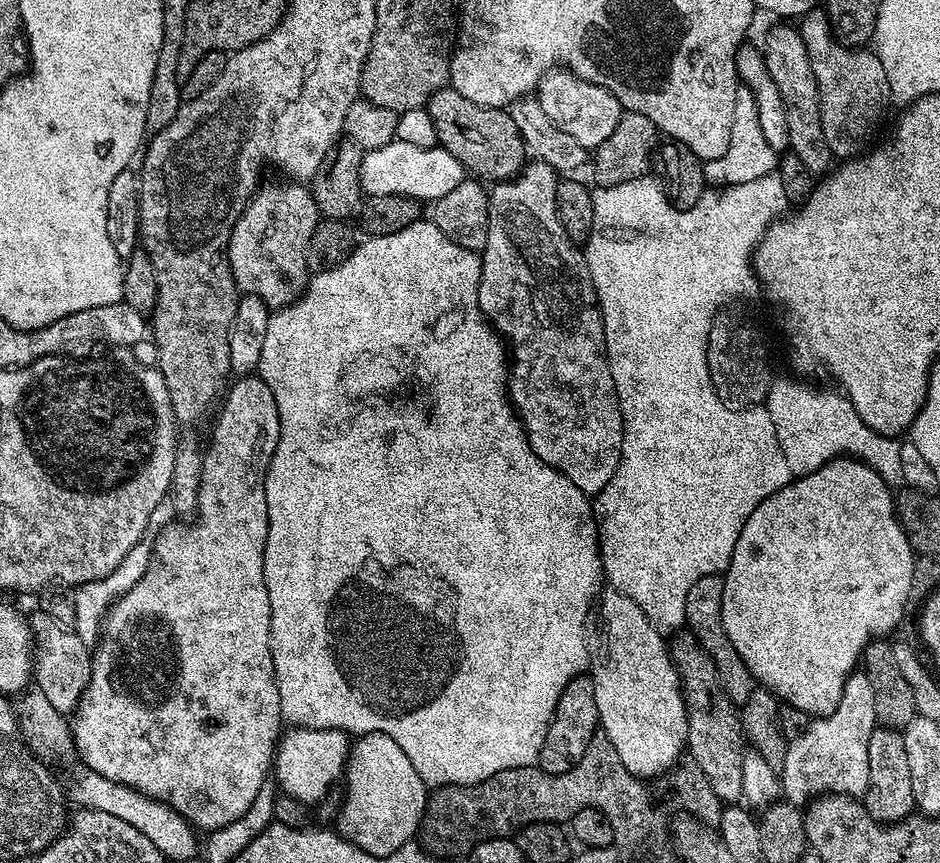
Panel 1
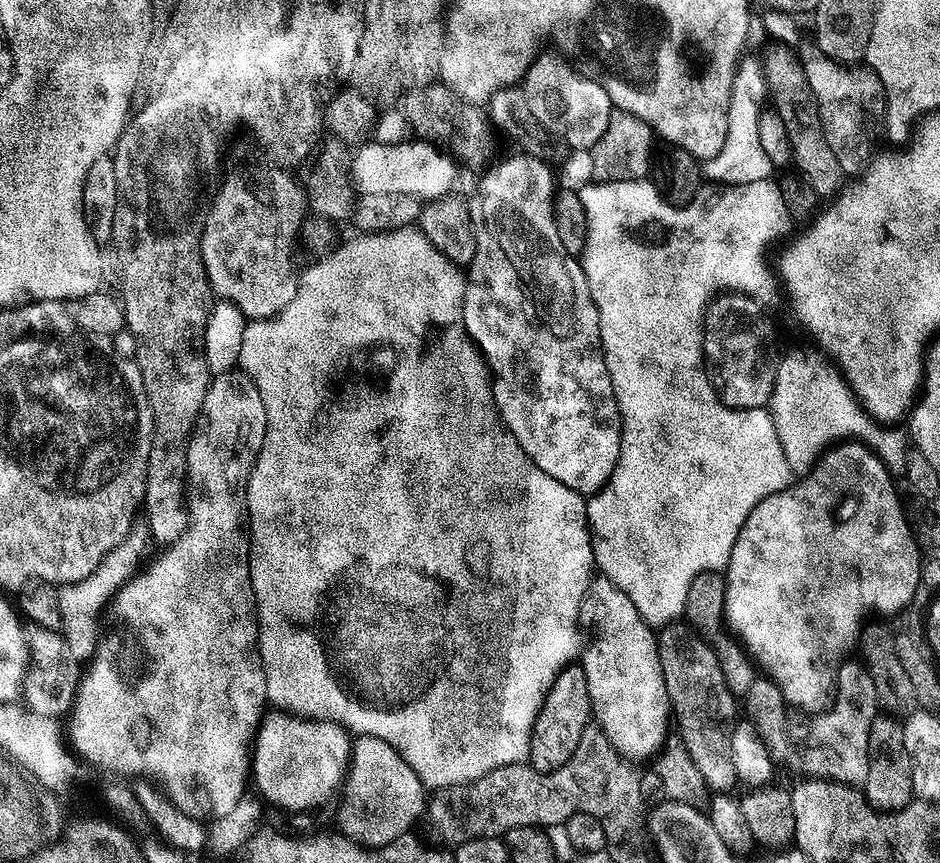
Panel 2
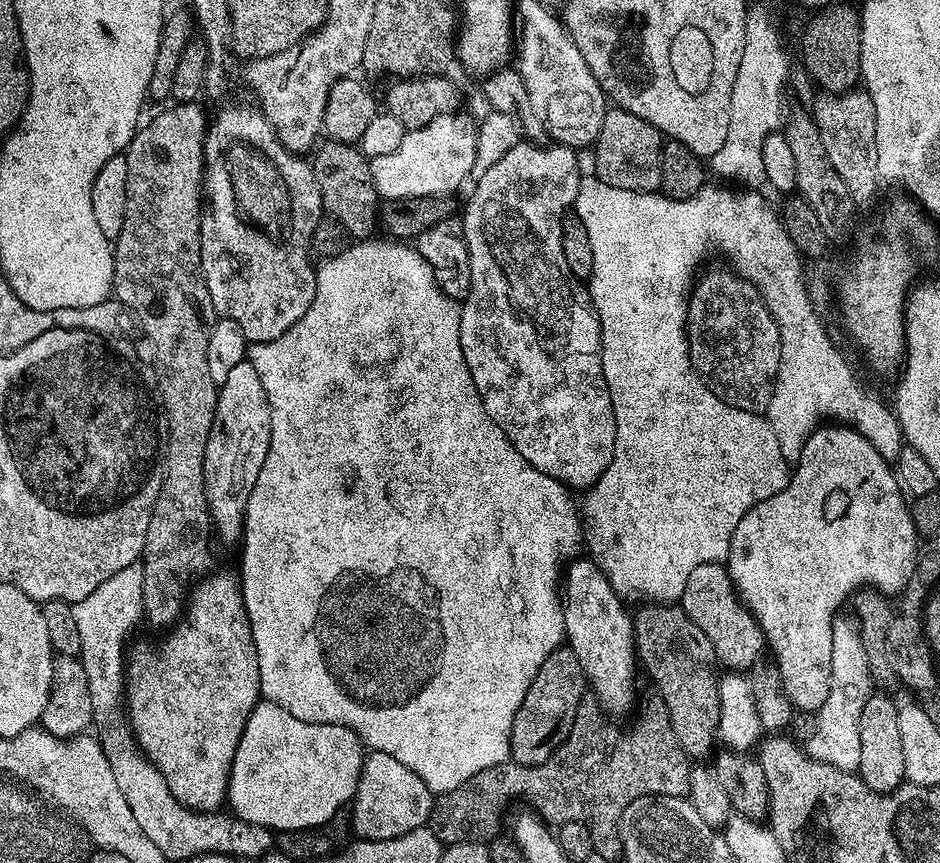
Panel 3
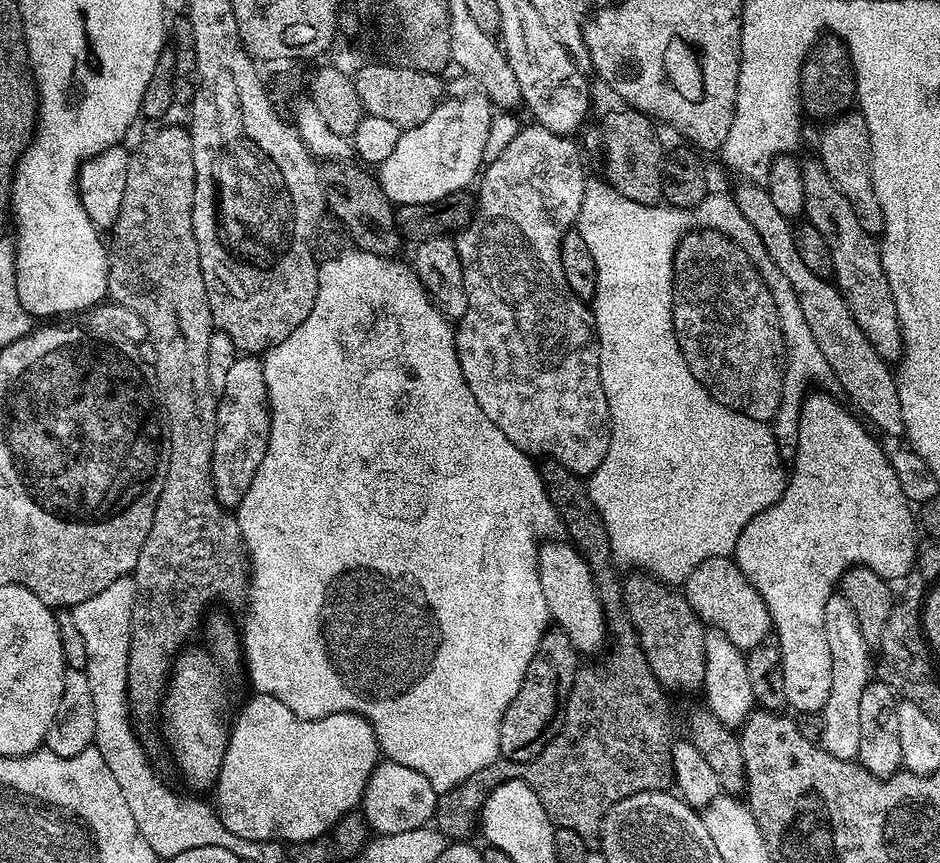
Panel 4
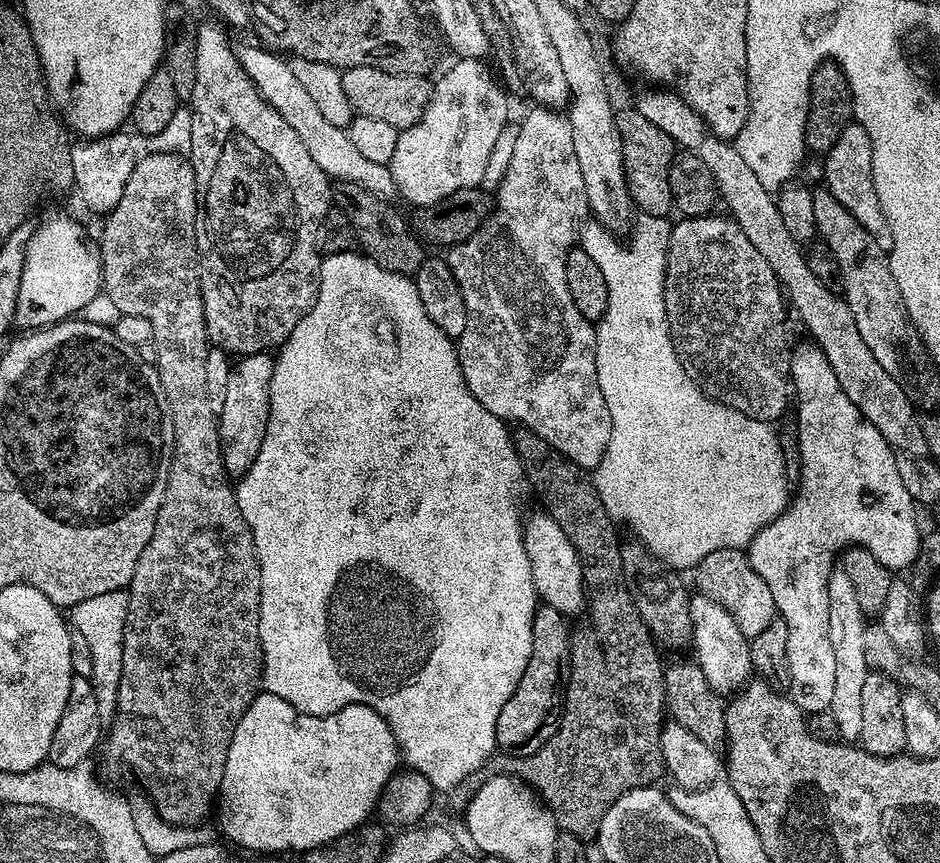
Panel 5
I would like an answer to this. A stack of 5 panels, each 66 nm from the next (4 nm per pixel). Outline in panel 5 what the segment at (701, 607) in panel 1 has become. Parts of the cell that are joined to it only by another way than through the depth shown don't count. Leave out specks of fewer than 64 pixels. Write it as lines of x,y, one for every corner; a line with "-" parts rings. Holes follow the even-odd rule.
727,548
726,550
714,550
702,558
694,569
699,595
709,596
718,606
722,606
738,622
738,630
746,637
754,637
762,634
766,626
770,626
772,620
777,619
774,594
770,594
770,586
762,582
758,570
750,566
748,553
743,548

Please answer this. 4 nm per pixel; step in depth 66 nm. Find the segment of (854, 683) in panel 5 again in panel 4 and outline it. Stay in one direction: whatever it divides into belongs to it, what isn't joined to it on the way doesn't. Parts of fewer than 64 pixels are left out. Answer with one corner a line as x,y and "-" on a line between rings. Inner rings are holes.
834,594
826,602
824,615
826,642
830,642
832,655
832,681
830,682
830,698
826,698
823,710
824,729
819,743
827,752
843,760
856,760
858,750
858,706
862,702
862,690
870,682
872,660
868,657
870,646
866,638
862,638
862,630
850,602
842,594

